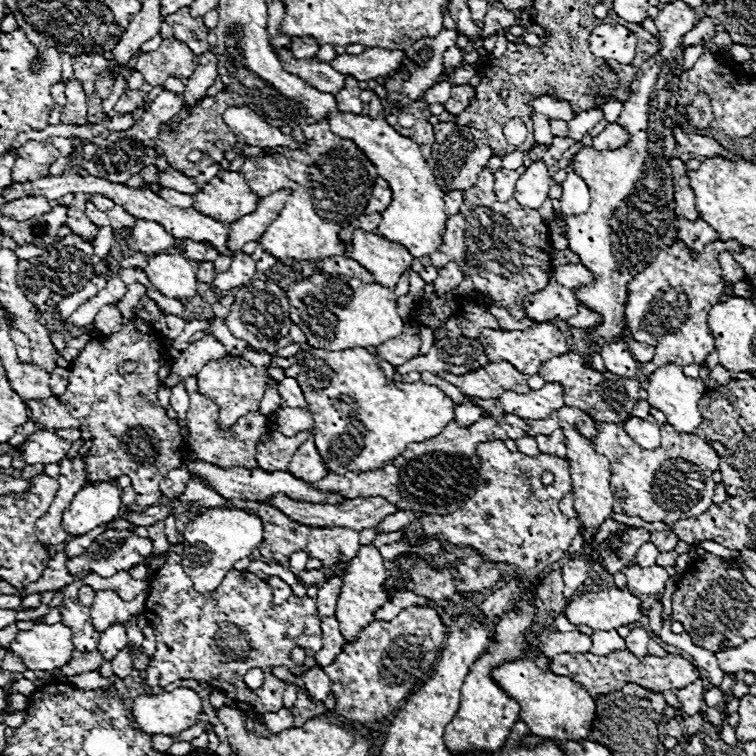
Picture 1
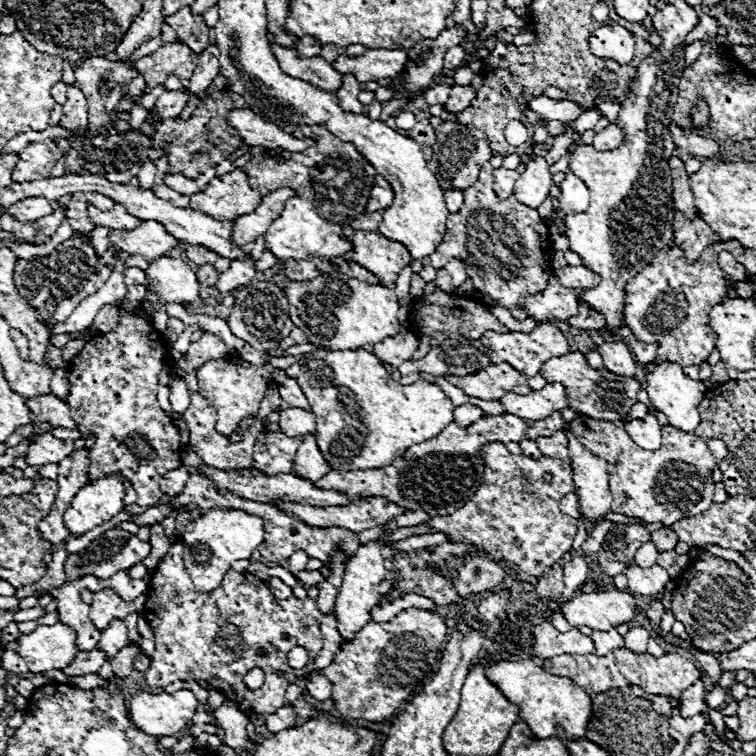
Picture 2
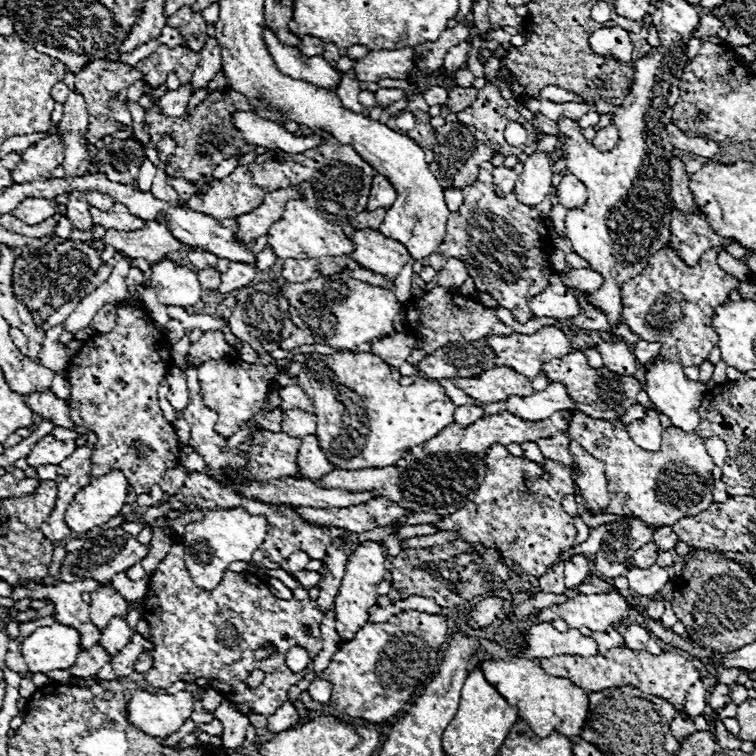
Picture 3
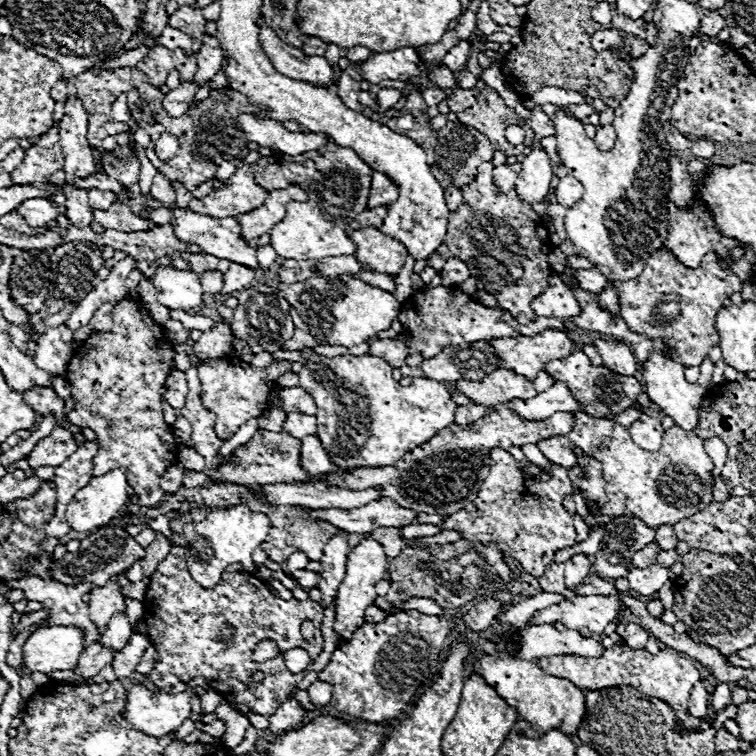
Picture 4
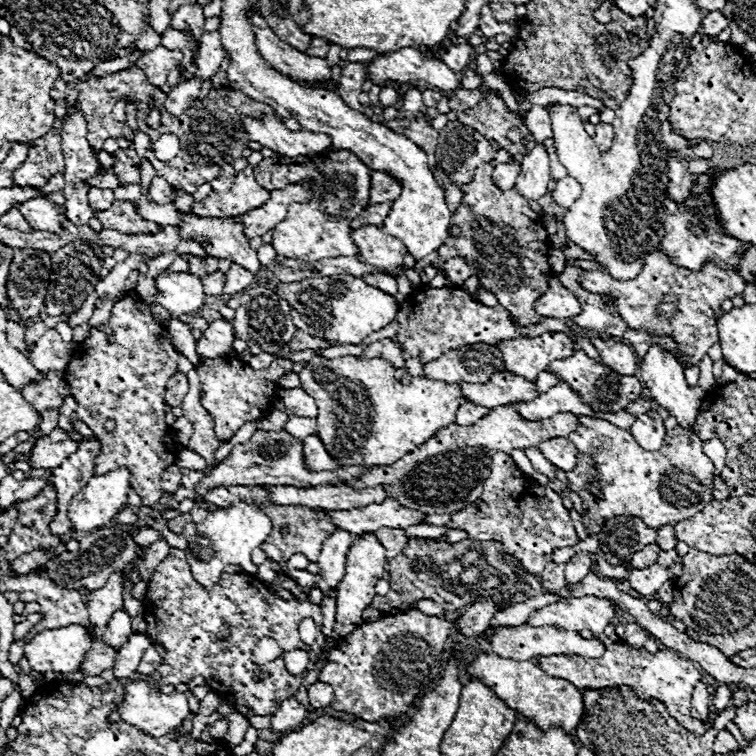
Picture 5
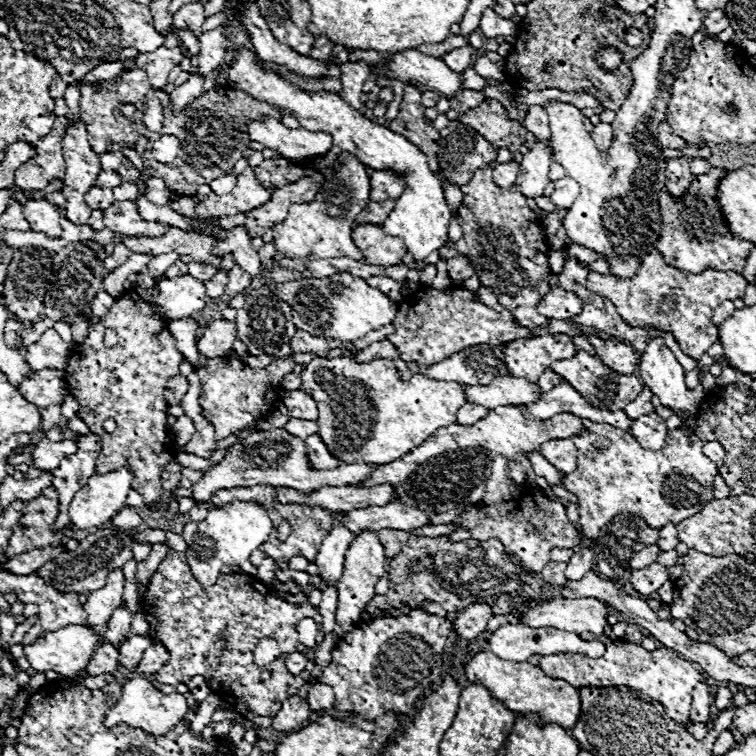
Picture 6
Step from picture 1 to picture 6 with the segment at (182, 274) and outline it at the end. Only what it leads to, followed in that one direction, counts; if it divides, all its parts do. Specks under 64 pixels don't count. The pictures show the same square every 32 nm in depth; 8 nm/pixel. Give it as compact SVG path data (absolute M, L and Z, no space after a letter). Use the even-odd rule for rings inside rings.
M190 274L178 276L174 280L162 280L158 286L158 304L162 306L166 320L180 320L192 316L206 306L204 284Z

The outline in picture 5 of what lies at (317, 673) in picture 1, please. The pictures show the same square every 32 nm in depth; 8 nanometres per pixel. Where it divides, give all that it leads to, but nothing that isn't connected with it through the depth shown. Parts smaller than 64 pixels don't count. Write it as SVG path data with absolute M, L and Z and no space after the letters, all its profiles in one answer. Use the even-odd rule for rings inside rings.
M316 682L308 686L308 700L312 704L312 708L328 708L334 700L334 692L332 686L324 684L324 682Z

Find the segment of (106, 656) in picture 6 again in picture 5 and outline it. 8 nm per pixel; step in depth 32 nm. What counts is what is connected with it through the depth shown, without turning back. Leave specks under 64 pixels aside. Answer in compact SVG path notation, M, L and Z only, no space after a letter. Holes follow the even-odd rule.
M102 640L96 642L96 646L92 646L92 650L88 652L88 658L84 660L84 666L80 668L84 676L98 676L102 674L106 668L114 670L114 662L116 662L116 650L108 644L104 644Z

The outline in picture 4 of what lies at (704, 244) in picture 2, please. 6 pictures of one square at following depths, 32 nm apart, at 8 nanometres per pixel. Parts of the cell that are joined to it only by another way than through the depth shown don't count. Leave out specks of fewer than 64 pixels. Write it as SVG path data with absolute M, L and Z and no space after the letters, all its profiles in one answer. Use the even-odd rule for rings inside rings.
M692 198L692 206L688 210L678 208L674 202L666 202L668 206L668 238L664 240L664 246L676 256L676 260L680 264L684 264L686 268L698 268L702 258L708 252L716 252L716 256L726 256L732 258L732 248L742 246L738 240L734 238L726 238L716 230L716 224L712 220L712 214L708 212L708 206L700 202L700 198Z

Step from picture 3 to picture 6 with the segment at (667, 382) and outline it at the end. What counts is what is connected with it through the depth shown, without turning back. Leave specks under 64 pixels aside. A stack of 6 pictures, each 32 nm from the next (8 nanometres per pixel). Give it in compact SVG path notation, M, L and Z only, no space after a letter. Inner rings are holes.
M652 338L648 340L646 344L646 350L640 354L640 370L638 370L640 378L642 378L642 384L660 398L662 406L668 406L674 414L680 414L680 412L688 412L688 414L696 414L702 400L704 400L705 391L701 384L703 377L702 372L699 373L699 383L693 390L688 390L686 384L684 384L684 370L682 366L678 364L678 360L674 358L674 354L670 352L670 348L666 346L664 338Z

